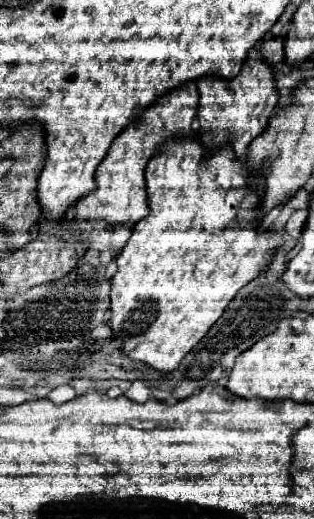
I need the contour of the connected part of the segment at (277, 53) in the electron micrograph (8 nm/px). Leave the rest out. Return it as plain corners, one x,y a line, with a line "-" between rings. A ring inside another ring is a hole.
269,38
259,42
259,52
267,64
281,64
283,62
283,42
281,38

